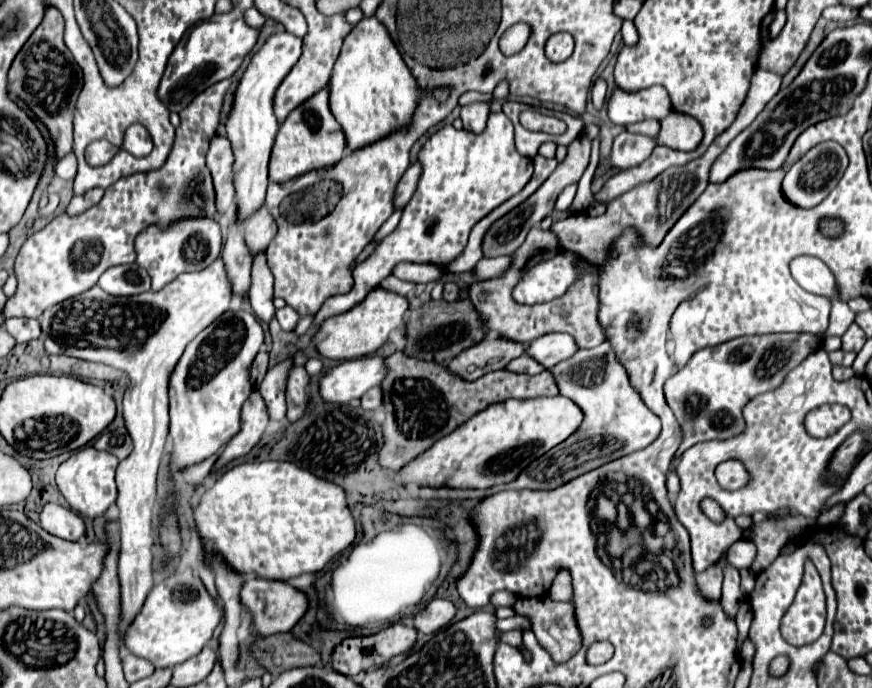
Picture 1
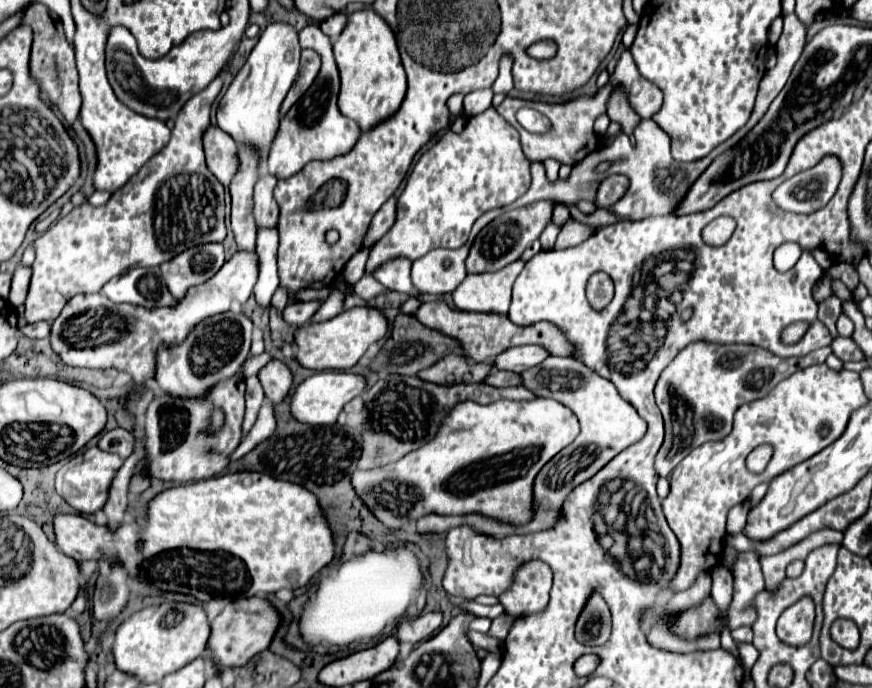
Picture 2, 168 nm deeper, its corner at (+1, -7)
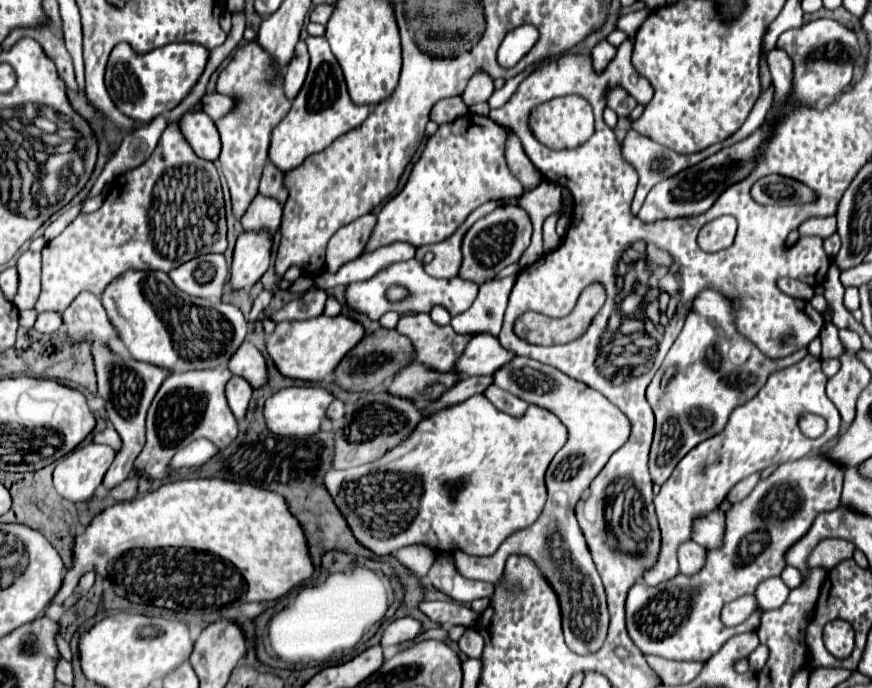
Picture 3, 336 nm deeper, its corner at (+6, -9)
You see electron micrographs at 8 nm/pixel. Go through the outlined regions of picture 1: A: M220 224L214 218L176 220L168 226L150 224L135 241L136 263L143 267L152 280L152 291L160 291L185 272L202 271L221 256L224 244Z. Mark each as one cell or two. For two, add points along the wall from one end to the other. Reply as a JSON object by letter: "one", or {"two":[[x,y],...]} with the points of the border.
{"A":"one"}

